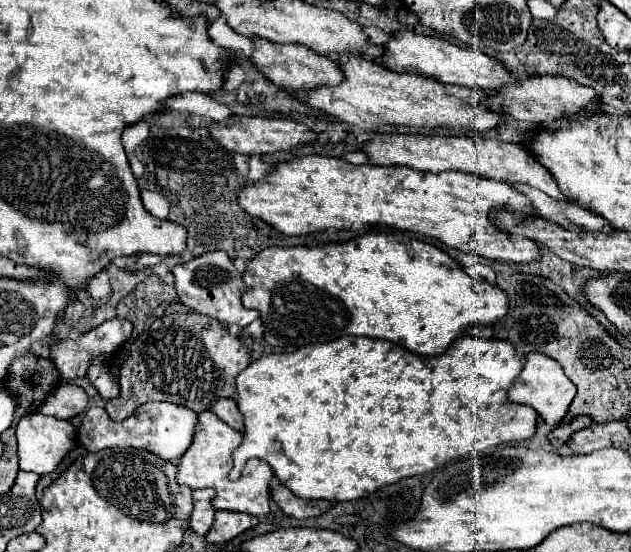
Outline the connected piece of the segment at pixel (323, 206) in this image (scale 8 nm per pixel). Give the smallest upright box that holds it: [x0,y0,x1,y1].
[239,155,541,263]

